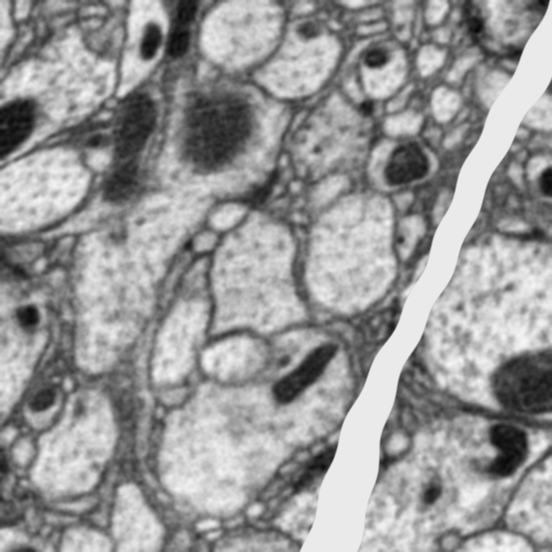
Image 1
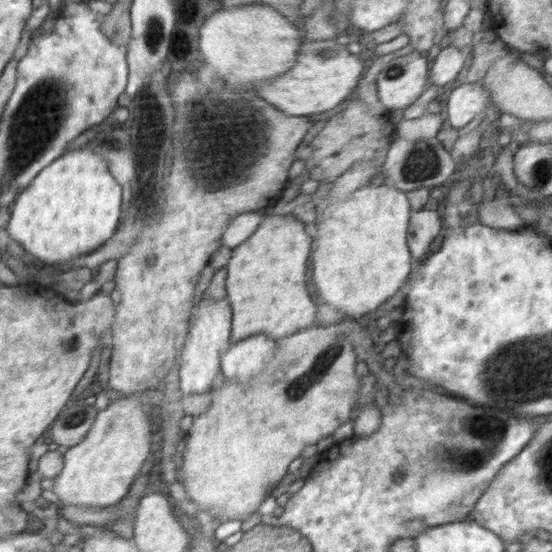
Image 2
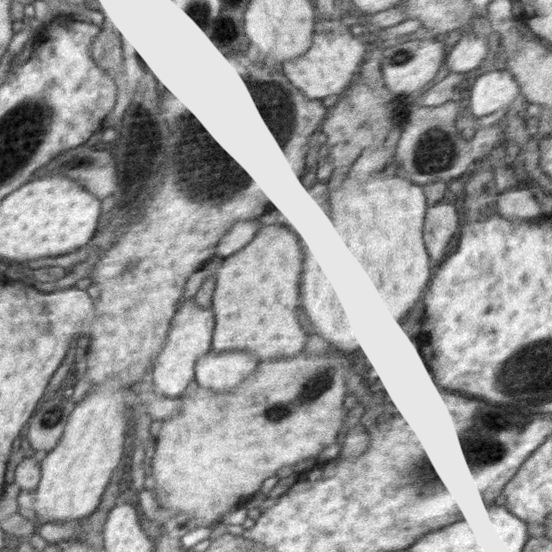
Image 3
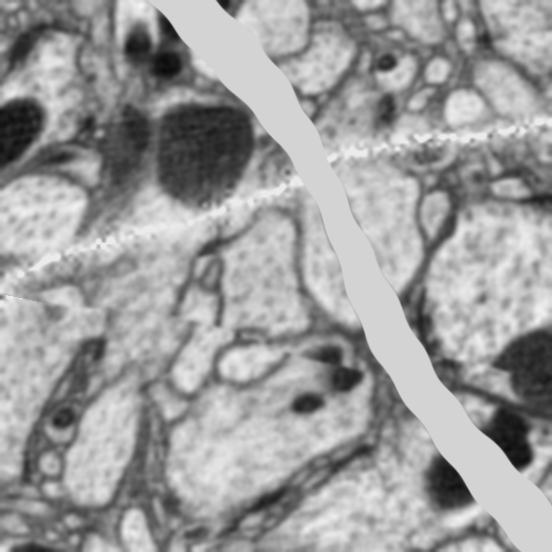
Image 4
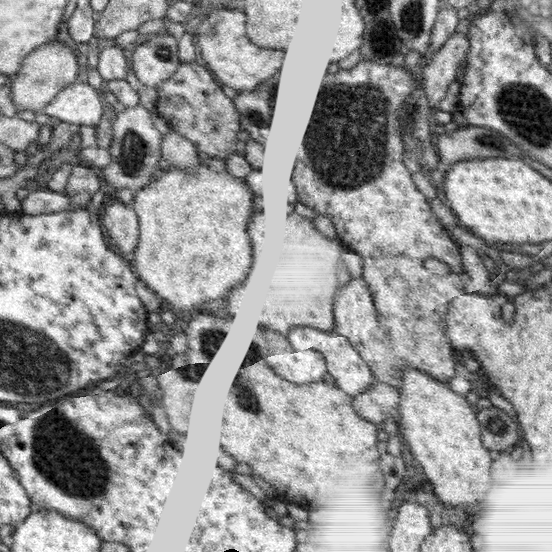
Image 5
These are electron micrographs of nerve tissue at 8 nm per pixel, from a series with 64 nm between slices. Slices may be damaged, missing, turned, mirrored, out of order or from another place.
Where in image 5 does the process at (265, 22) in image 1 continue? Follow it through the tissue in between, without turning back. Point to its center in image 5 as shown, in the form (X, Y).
(283, 13)

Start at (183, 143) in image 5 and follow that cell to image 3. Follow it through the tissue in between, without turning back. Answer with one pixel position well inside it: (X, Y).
(375, 159)

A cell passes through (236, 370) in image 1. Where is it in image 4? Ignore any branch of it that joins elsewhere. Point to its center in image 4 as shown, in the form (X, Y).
(246, 362)

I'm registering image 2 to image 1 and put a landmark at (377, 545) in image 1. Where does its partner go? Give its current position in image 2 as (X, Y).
(340, 521)

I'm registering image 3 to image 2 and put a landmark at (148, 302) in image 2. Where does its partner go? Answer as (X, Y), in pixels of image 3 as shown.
(128, 300)

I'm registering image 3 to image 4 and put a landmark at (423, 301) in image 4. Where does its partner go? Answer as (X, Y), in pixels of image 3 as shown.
(423, 318)

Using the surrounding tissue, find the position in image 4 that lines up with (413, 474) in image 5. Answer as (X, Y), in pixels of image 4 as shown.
(133, 477)

